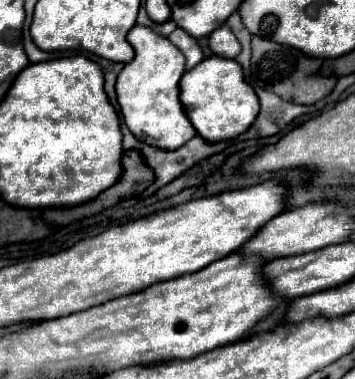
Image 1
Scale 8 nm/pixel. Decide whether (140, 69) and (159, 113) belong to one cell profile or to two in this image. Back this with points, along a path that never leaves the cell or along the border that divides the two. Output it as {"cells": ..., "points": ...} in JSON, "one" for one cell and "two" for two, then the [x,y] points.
{"cells":"one","points":[[145,85],[143,117]]}

